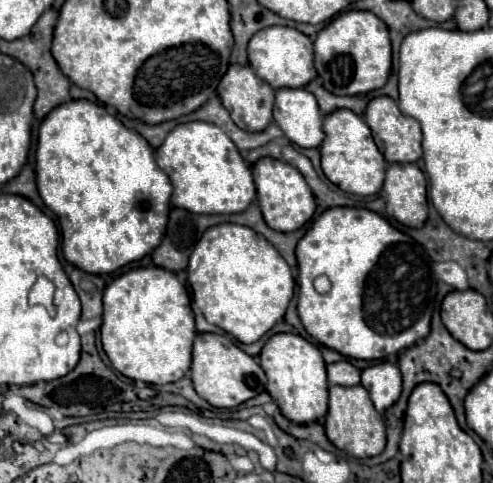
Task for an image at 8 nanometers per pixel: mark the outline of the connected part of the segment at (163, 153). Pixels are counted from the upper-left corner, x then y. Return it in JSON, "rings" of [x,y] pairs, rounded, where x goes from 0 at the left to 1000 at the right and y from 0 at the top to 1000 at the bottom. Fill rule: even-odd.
{"rings":[[[422,253],[361,257],[316,311],[320,344],[345,364],[353,385],[349,427],[398,443],[479,443],[495,439],[519,410],[507,344],[487,323],[458,273]]]}

